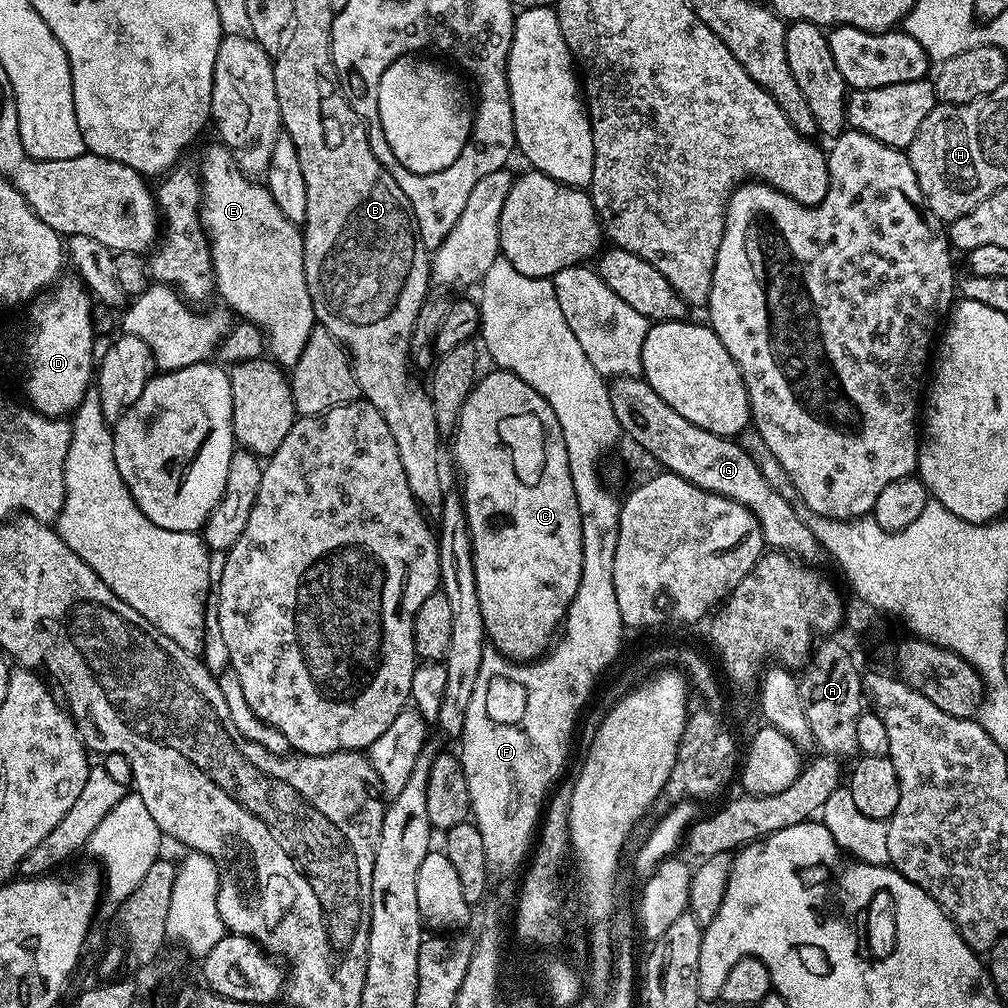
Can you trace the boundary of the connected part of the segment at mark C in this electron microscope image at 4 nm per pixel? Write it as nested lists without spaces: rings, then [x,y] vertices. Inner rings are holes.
[[[492,370],[489,376],[481,375],[477,379],[472,393],[466,398],[460,411],[460,422],[456,425],[450,443],[452,456],[456,459],[456,468],[464,479],[464,492],[462,491],[464,513],[468,519],[468,533],[472,539],[474,582],[478,586],[478,606],[482,606],[482,622],[487,639],[491,647],[501,652],[508,660],[517,662],[539,660],[553,647],[554,637],[565,623],[568,607],[572,605],[572,599],[578,594],[578,586],[582,582],[582,518],[578,514],[578,498],[574,498],[574,482],[570,478],[570,462],[566,458],[566,442],[562,438],[562,426],[558,426],[554,410],[550,410],[546,398],[542,398],[538,390],[522,382],[522,378],[518,378],[513,372]]]

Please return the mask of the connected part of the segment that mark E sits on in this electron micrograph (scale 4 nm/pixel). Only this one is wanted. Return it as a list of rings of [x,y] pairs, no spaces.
[[[213,142],[204,152],[198,163],[202,199],[200,202],[200,221],[212,247],[212,272],[216,276],[215,291],[220,292],[223,307],[235,314],[241,321],[250,323],[264,333],[266,352],[281,368],[291,370],[296,365],[306,338],[318,321],[306,286],[304,269],[303,231],[282,210],[270,194],[270,190],[259,179],[247,176],[236,165],[230,150],[219,142]]]

